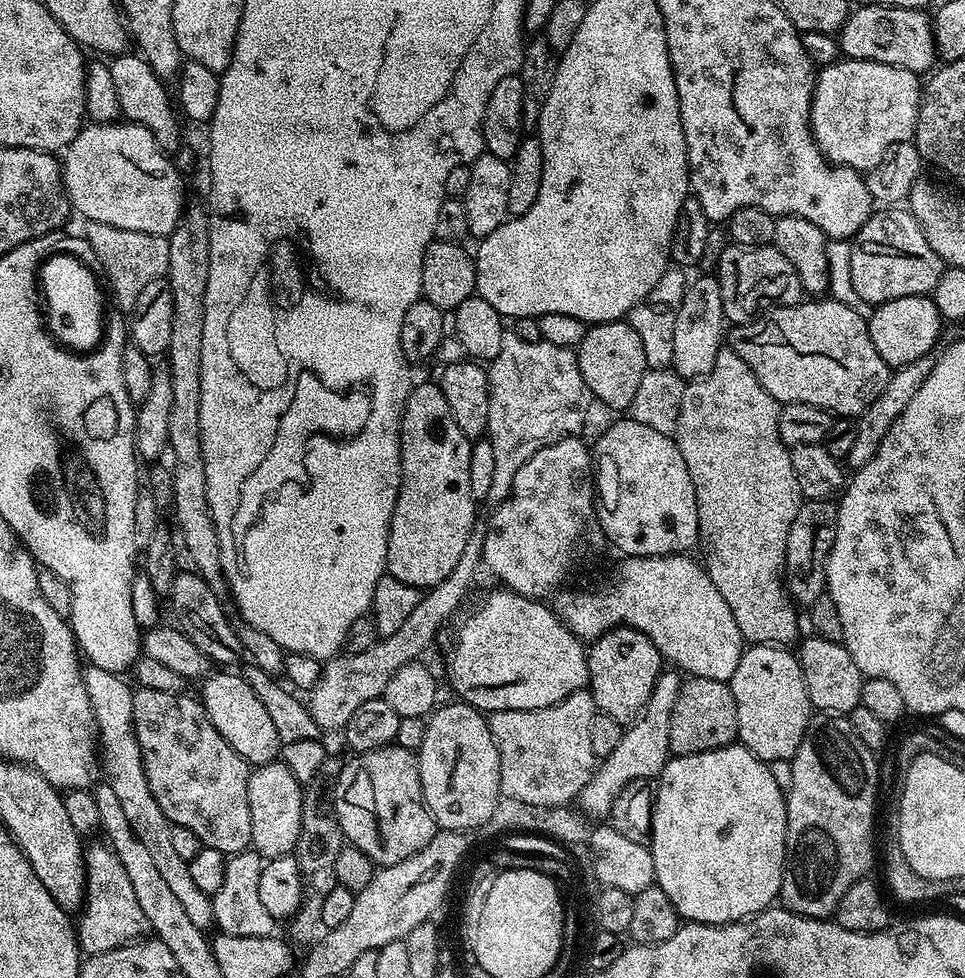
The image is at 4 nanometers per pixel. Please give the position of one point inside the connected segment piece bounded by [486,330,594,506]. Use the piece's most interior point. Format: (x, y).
(537, 394)

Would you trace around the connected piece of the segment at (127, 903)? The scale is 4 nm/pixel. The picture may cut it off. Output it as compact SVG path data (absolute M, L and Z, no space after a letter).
M89 843L84 854L88 883L86 899L79 913L81 916L80 924L78 920L78 943L88 954L121 948L123 944L131 944L145 935L146 917L135 897L129 875L109 845L101 843L92 845Z

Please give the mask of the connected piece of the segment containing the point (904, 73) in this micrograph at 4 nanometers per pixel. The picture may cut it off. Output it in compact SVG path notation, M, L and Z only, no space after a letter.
M841 58L834 64L823 65L816 80L816 93L812 97L811 130L821 152L837 165L857 170L875 169L882 154L890 146L903 140L912 140L922 111L922 80L917 73L898 66L879 64L873 60Z

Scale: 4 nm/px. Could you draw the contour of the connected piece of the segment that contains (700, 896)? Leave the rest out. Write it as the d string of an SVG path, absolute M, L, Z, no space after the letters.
M739 742L728 744L725 748L715 748L705 752L695 752L689 756L673 755L660 772L658 783L654 788L654 803L652 806L652 834L650 847L654 862L655 887L662 889L670 902L674 902L676 912L685 921L693 924L734 924L747 920L757 912L773 907L774 901L780 895L782 878L784 877L784 862L788 851L788 801L782 784L776 781L765 761L757 758L750 749Z

